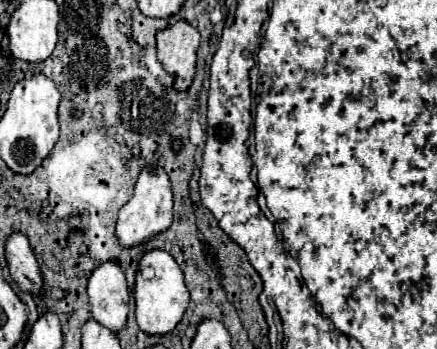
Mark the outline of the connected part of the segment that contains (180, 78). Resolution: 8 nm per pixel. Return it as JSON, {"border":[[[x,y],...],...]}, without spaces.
{"border":[[[178,20],[158,36],[158,62],[174,78],[176,90],[188,90],[196,70],[196,50],[200,44],[200,34],[186,20]]]}

